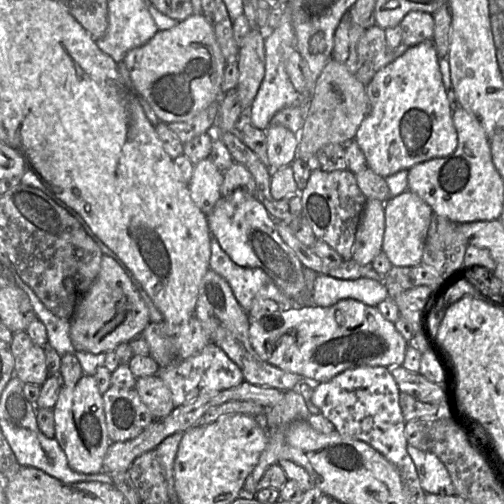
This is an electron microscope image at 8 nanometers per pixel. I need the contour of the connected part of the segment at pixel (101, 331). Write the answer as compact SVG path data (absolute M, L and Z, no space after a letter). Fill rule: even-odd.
M106 255L102 257L100 272L96 280L89 290L78 298L69 321L69 336L75 350L92 354L115 351L118 345L126 342L129 343L151 323L148 307L141 298L138 290L120 265L113 258Z

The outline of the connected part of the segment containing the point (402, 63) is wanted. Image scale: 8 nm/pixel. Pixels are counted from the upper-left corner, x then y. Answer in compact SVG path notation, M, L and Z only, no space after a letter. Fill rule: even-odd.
M424 41L409 47L400 57L376 72L366 85L369 112L359 125L354 140L365 155L368 168L386 178L414 165L445 157L457 147L452 110L447 98L439 68L439 56L433 41Z

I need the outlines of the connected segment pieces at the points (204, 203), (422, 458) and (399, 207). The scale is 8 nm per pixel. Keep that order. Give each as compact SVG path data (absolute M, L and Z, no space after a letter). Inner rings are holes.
M210 158L194 165L191 180L188 182L189 192L193 202L205 215L212 211L222 197L222 182L223 174Z
M409 444L407 452L416 467L420 485L426 493L447 496L455 495L450 475L435 454L421 451Z
M410 190L388 199L384 205L385 232L382 251L392 266L417 266L422 263L427 231L433 215L432 208Z

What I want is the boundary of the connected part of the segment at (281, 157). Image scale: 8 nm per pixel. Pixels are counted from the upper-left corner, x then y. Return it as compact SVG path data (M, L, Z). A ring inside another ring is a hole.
M269 125L265 132L269 168L290 165L297 158L299 134L280 125Z

